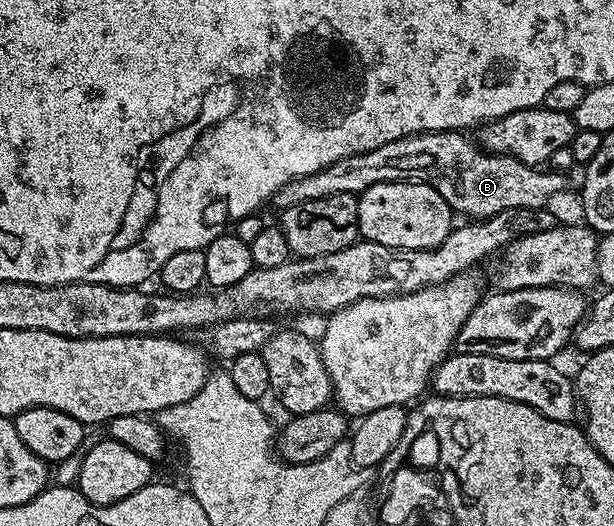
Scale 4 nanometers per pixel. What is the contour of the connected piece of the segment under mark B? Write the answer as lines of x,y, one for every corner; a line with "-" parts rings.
420,132
418,136
404,136
395,142
387,142
387,146
375,146
375,150
367,150
363,154
351,154
347,158
339,158
339,162
331,162
323,170
298,180
287,182
273,197
272,207
284,210
291,206
299,206
299,202
311,202
311,198
331,198
331,194
351,194
360,196
363,190
375,186
379,182
399,182
409,180
413,184
426,184
439,194
453,207
454,213
465,218
484,218
494,216
503,210
512,208
544,209
552,196
557,196
565,188
566,177
552,170
542,170
540,167
524,164
514,156
500,156
487,152
480,143
468,140
468,135
461,132

